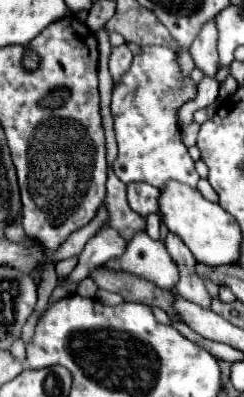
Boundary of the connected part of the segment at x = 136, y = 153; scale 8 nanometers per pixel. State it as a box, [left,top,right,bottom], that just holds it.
[111,46,199,188]

